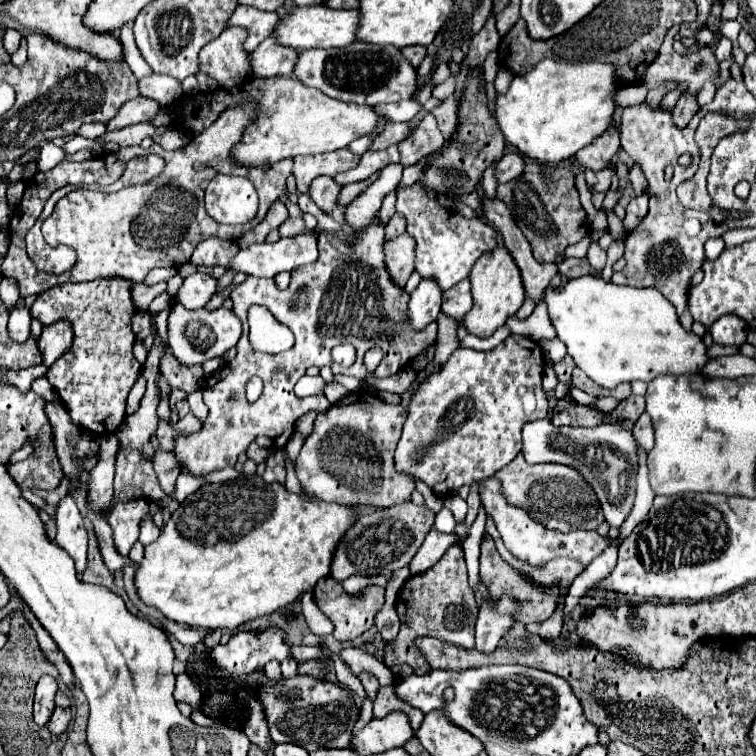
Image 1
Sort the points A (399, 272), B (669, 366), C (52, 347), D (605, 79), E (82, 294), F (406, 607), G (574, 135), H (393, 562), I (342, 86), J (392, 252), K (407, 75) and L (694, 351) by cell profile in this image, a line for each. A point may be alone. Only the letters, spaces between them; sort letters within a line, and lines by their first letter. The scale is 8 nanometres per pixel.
A J
B L
C
D G
E
F
H
I K

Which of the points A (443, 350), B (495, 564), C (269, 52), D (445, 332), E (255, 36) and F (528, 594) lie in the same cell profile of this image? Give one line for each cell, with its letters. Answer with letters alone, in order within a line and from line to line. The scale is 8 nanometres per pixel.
A D
B F
C
E

